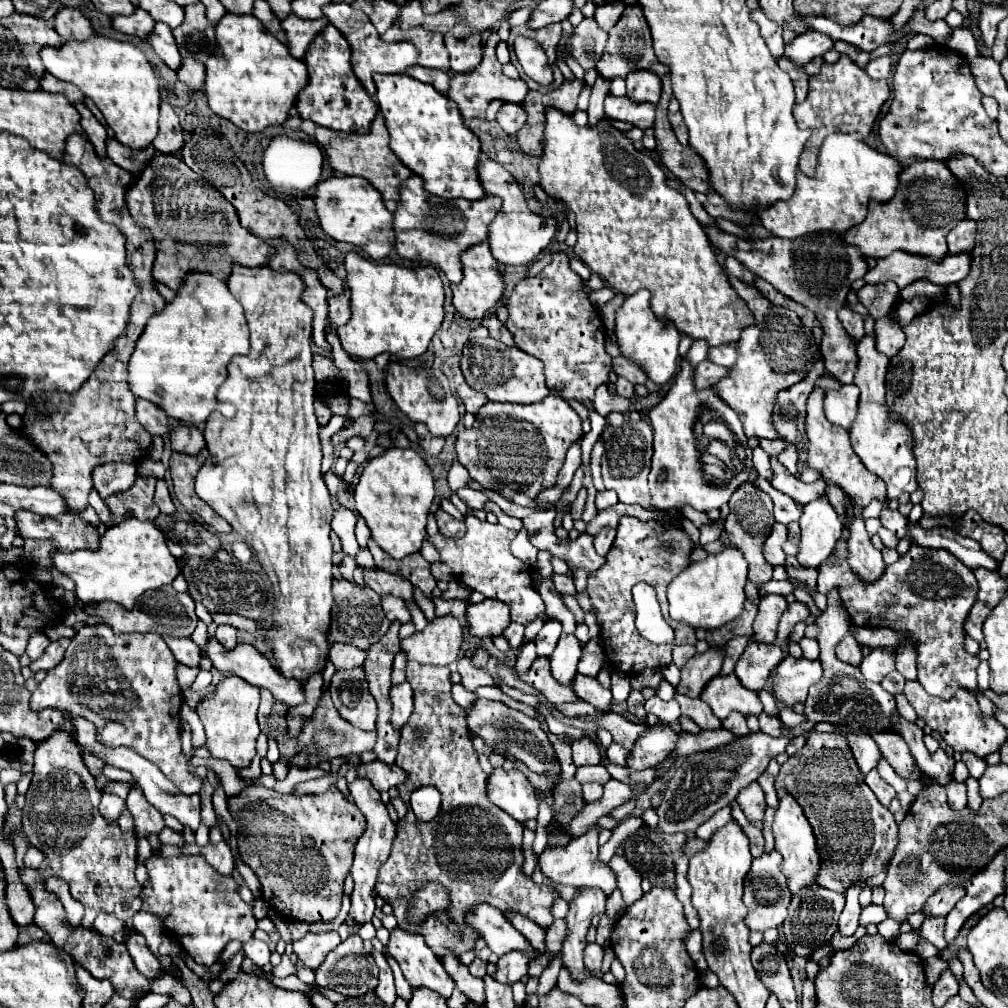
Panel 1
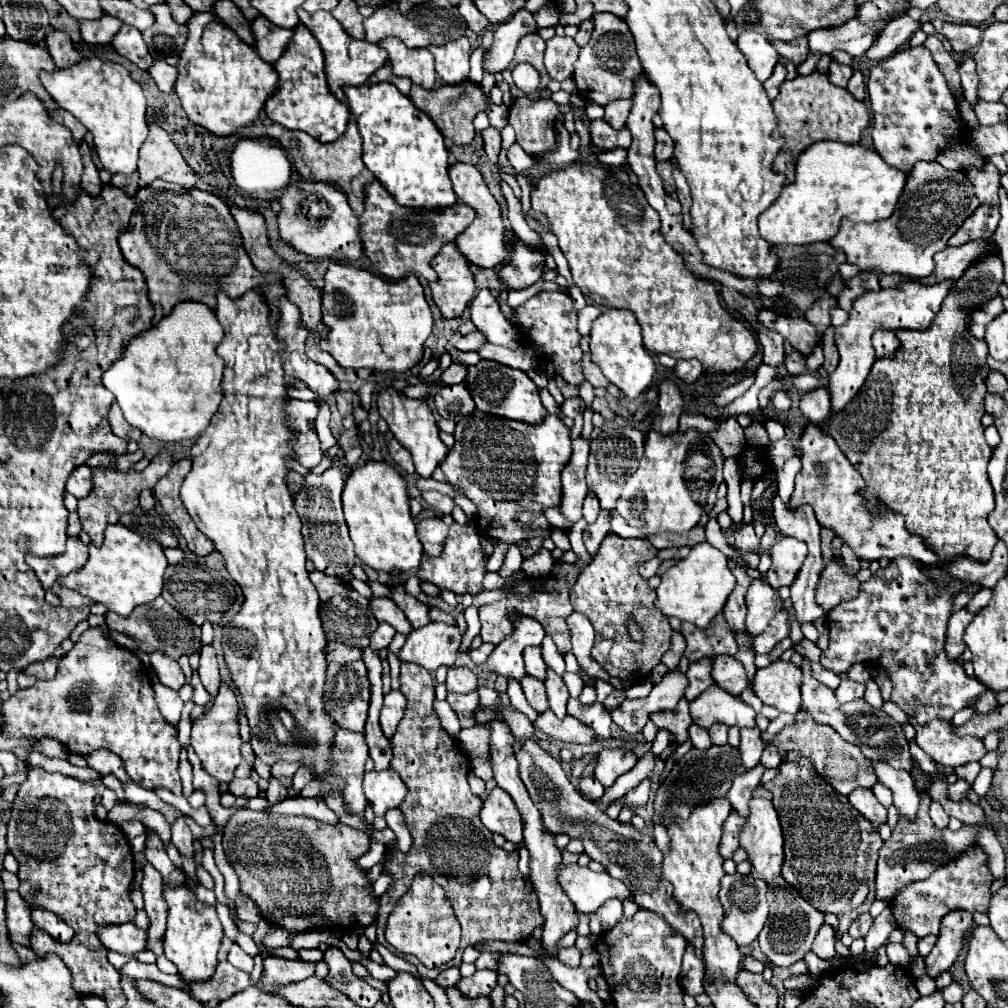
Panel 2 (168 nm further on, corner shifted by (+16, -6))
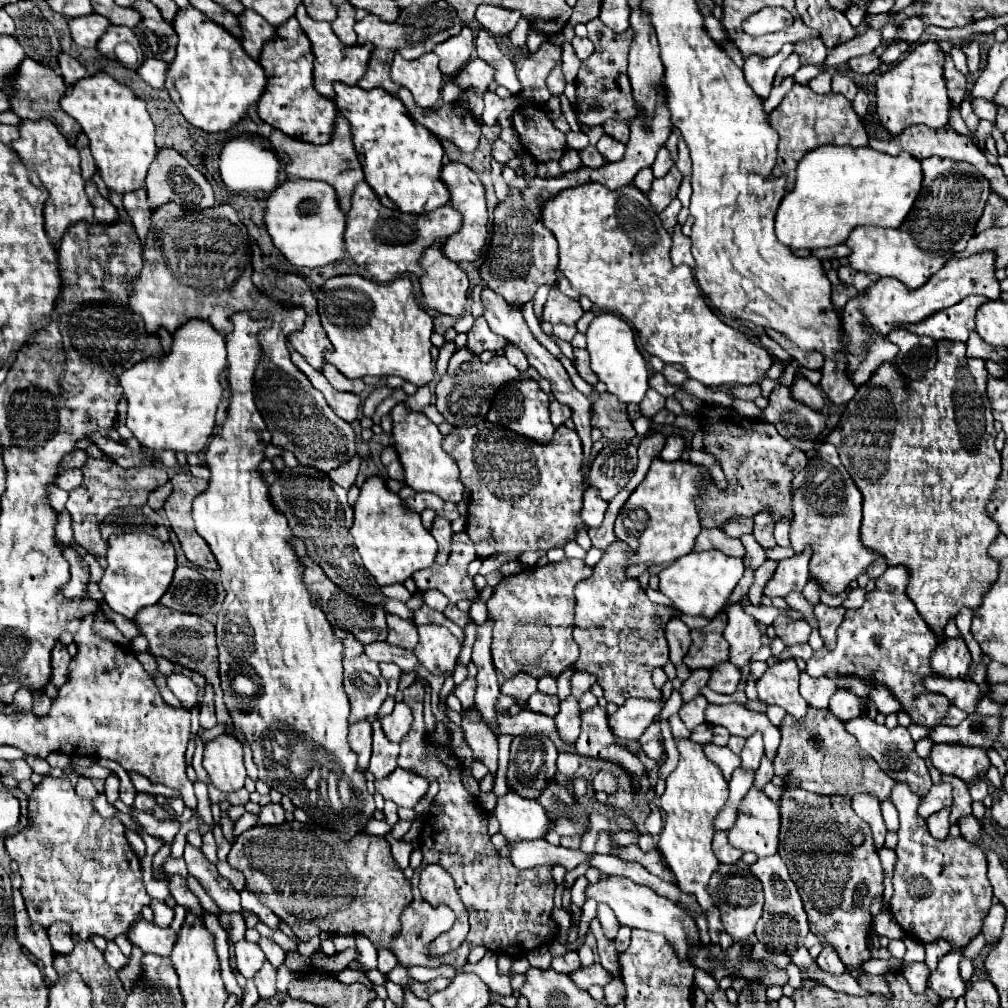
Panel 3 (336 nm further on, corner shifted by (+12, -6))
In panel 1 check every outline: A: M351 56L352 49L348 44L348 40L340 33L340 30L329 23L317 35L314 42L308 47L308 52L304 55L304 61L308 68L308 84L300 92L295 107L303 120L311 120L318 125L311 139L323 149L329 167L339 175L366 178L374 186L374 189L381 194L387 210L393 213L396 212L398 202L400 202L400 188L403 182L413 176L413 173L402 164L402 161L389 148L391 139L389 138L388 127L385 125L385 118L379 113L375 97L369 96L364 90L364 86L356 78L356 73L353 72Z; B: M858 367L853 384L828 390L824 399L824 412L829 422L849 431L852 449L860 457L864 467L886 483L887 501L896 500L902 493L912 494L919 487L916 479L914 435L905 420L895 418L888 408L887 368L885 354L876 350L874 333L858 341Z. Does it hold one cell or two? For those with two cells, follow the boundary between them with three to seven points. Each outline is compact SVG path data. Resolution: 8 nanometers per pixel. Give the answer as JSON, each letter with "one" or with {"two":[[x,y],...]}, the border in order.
{"A":{"two":[[378,112],[372,119],[368,132],[363,134],[340,132],[337,129],[318,125]]},"B":{"two":[[853,382],[859,390],[859,398],[855,419],[849,431]]}}

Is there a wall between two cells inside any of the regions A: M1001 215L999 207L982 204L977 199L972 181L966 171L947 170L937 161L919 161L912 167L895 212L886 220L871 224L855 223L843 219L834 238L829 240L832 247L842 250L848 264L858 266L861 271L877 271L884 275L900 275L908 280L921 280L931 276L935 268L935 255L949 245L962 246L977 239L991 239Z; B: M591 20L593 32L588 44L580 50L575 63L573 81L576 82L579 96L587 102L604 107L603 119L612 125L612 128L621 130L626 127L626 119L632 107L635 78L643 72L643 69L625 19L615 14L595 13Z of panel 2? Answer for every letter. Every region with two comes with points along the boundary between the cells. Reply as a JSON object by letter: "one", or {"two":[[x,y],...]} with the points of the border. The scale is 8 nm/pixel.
{"A":{"two":[[981,203],[949,238],[949,244]]},"B":{"two":[[630,99],[620,98],[612,100],[603,106]]}}

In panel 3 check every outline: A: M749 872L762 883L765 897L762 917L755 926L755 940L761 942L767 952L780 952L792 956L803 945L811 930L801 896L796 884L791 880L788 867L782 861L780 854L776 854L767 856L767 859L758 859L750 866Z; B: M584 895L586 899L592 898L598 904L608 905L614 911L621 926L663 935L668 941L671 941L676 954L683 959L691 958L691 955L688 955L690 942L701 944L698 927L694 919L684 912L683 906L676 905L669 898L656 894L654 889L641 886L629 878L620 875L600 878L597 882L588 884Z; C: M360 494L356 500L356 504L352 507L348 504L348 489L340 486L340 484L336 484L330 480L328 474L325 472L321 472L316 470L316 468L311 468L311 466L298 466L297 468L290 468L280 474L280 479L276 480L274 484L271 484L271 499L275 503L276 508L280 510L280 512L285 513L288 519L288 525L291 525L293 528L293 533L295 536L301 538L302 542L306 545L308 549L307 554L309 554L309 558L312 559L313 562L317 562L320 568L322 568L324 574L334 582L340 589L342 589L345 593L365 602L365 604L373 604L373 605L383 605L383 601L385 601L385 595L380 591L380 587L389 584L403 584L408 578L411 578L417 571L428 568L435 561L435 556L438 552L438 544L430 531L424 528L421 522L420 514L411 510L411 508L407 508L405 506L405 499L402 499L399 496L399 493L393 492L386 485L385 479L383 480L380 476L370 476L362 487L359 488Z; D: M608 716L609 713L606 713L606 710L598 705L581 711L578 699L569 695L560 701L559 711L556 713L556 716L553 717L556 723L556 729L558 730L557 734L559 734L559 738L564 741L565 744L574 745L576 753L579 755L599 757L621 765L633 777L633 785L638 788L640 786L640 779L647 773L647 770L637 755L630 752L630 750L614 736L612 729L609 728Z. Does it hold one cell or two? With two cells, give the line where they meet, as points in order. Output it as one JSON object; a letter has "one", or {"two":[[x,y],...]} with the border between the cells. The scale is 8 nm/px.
{"A":"one","B":"one","C":{"two":[[353,507],[352,525],[349,529],[351,538],[363,567],[380,586]]},"D":{"two":[[581,711],[579,716],[579,734],[574,744]]}}

